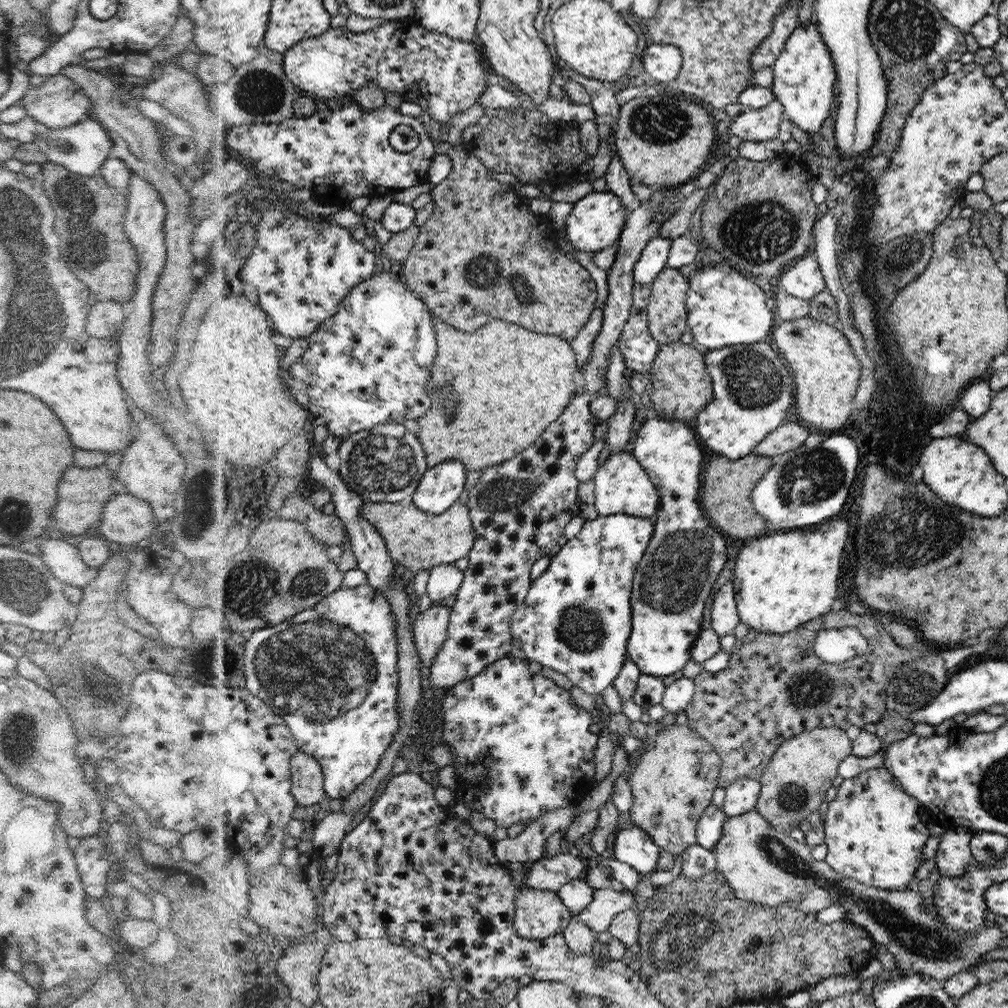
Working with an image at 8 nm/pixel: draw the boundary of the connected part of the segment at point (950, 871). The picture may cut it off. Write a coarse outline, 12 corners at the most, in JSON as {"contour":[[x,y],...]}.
{"contour":[[948,828],[935,855],[941,876],[962,876],[973,861],[972,832]]}

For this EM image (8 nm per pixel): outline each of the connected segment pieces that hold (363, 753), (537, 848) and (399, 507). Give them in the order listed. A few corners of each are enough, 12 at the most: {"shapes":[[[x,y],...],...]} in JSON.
{"shapes":[[[343,586],[249,635],[247,689],[330,798],[401,729],[398,620]],[[578,804],[545,812],[514,837],[496,841],[500,862],[546,855],[544,842],[567,828]],[[461,500],[438,515],[413,501],[366,502],[409,578],[454,565],[477,535]]]}

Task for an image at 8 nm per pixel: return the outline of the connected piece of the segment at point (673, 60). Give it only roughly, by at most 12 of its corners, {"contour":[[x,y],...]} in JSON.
{"contour":[[673,44],[645,49],[644,70],[652,87],[681,72],[684,56]]}

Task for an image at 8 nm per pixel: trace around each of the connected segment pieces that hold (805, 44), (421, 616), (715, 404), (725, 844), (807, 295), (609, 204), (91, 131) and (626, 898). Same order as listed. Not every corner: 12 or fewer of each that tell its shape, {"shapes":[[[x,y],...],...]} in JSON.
{"shapes":[[[814,22],[772,68],[786,119],[809,136],[834,108],[837,68]],[[452,603],[418,614],[416,643],[427,668],[448,642]],[[768,342],[704,351],[695,431],[744,459],[784,420],[792,378]],[[756,809],[712,852],[740,900],[834,903],[900,970],[941,983],[1003,948],[930,914],[917,888],[845,877]],[[810,255],[786,270],[776,288],[810,300],[826,289]],[[592,191],[566,220],[578,250],[598,252],[621,238],[620,197]],[[98,119],[52,129],[33,144],[49,162],[100,174],[114,145]],[[595,890],[578,916],[595,933],[616,914],[638,908],[627,890]]]}

